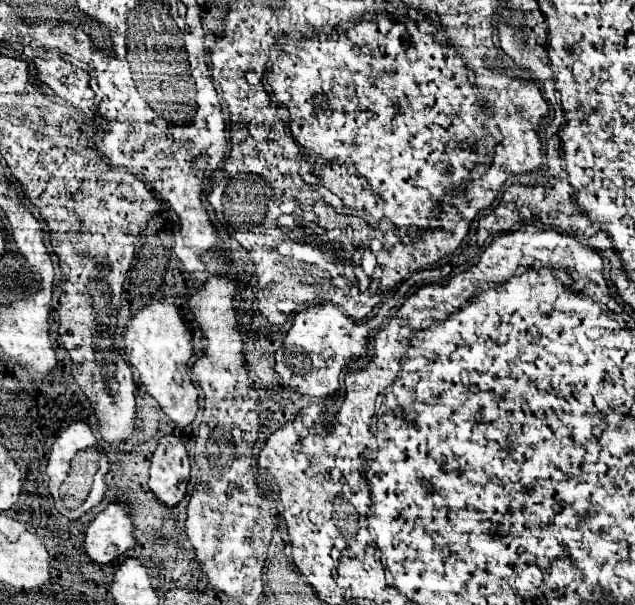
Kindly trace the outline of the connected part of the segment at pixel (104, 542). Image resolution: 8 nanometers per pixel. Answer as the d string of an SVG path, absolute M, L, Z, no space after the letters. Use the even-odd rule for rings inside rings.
M110 503L86 529L86 555L98 565L116 561L116 557L134 547L136 539L132 529L134 527L126 511L126 503Z

